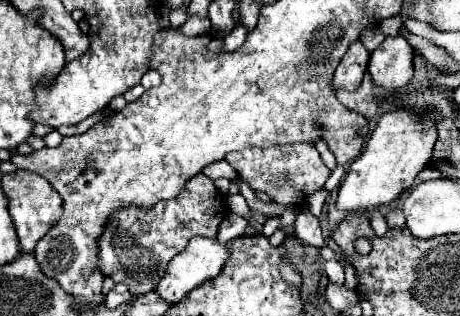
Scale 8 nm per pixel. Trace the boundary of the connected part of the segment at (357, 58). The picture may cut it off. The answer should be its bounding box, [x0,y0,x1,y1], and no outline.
[333,41,369,91]

